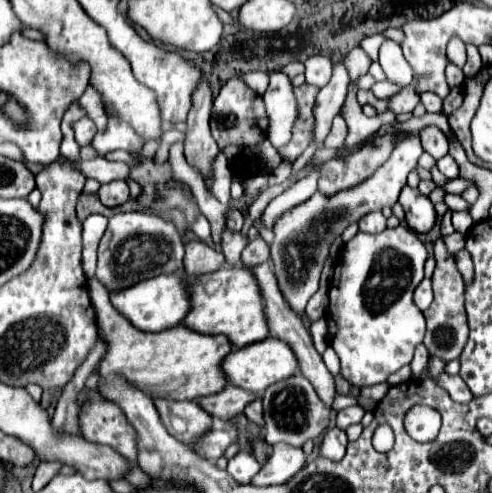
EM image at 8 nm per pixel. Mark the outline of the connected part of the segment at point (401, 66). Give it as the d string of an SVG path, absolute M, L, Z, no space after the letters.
M385 41L381 45L381 49L379 49L379 65L383 67L387 79L393 81L393 83L409 85L411 79L413 79L413 69L405 61L405 57L401 53L401 47L395 41Z

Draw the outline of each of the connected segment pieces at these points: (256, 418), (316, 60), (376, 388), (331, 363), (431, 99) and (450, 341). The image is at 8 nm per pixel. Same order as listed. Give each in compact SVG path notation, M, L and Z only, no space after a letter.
M255 399L251 405L247 405L245 407L245 415L253 421L253 423L257 423L261 429L263 429L263 407L261 407L261 399Z
M313 55L305 61L305 77L311 85L317 85L317 87L325 87L331 79L331 59L329 57L323 57L323 55Z
M387 382L373 385L371 387L362 387L360 396L379 402L387 394L389 387L390 385Z
M332 348L326 349L322 358L331 374L337 376L340 373L340 361L335 351Z
M435 93L421 95L421 103L425 105L427 113L439 113L441 111L441 97L437 97Z
M441 237L435 241L435 261L437 261L437 267L433 273L435 299L433 299L431 307L423 313L427 319L427 333L425 333L423 345L429 349L431 357L451 361L451 359L457 359L461 355L461 351L467 343L467 333L469 333L467 331L467 315L465 315L465 307L463 307L465 285L463 285L461 273L455 265L455 257L447 251Z

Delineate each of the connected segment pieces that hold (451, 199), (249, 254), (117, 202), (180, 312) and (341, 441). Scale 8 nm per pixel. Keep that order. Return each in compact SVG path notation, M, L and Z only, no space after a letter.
M447 193L445 196L445 203L452 211L468 211L469 203L467 203L460 195Z
M255 237L249 241L249 245L245 247L241 259L245 265L259 265L259 263L265 263L269 257L269 245L261 239L261 237Z
M111 181L101 185L99 189L99 199L105 207L121 207L123 203L129 201L129 187L125 181Z
M177 271L171 275L159 275L159 277L147 279L145 283L135 283L125 291L117 291L117 295L109 295L109 299L113 307L141 331L171 329L179 325L189 311L189 293L185 291L183 273L185 271Z
M331 427L323 437L319 453L331 461L341 461L345 455L345 447L347 447L345 431L341 431L339 427Z

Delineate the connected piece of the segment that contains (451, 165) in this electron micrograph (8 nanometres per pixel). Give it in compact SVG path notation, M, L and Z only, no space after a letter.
M451 155L441 157L441 159L437 161L437 169L439 169L445 177L449 177L449 179L457 179L457 177L459 177L459 167L457 167L457 163L455 163L455 159L453 159Z

